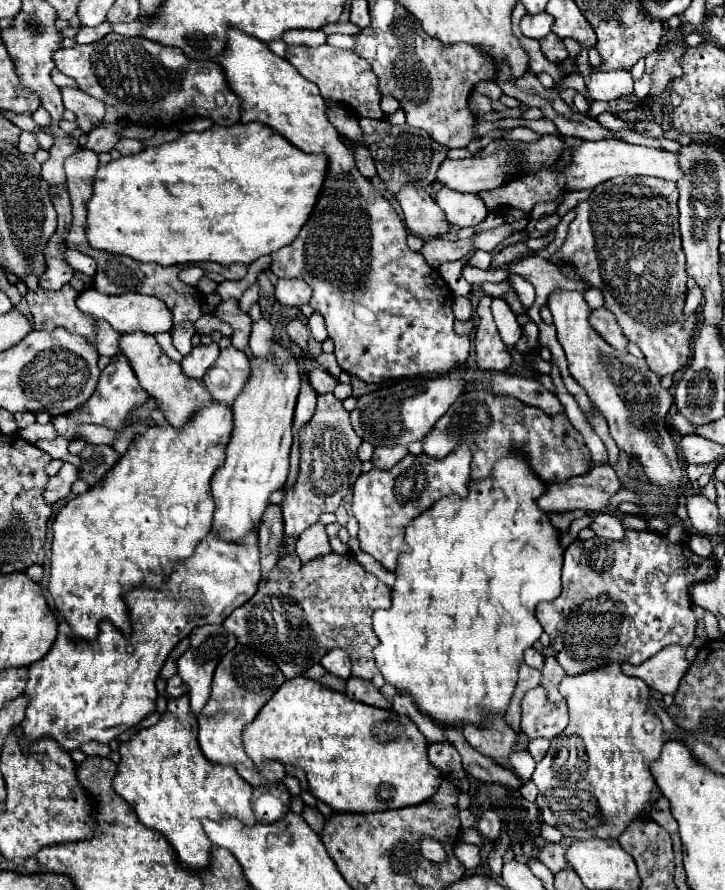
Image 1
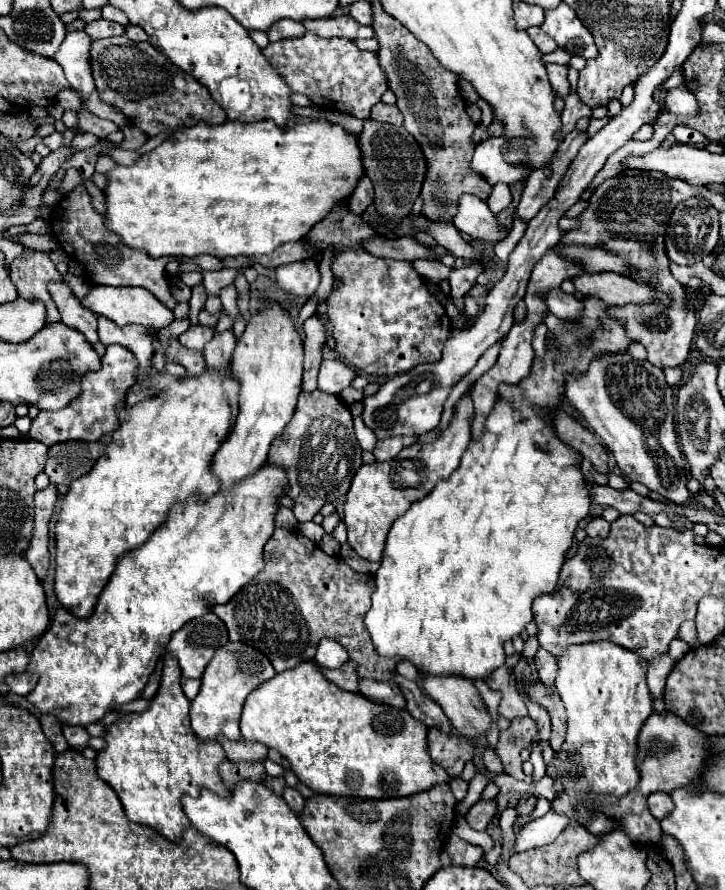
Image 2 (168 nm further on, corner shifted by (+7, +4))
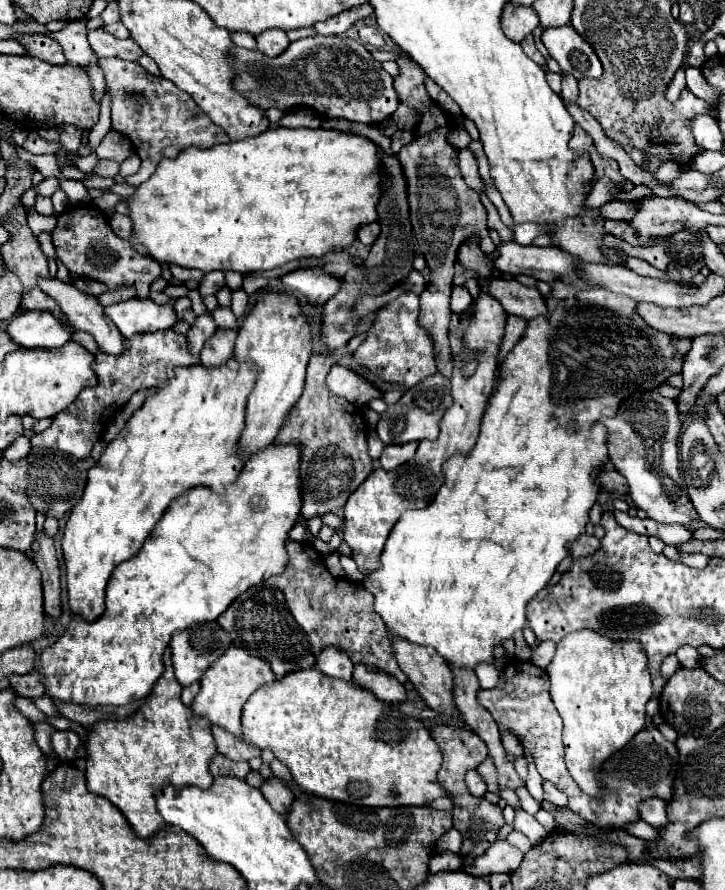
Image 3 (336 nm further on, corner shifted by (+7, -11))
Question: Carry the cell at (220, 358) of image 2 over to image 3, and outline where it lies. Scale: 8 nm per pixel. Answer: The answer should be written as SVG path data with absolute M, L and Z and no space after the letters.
M218 328L218 332L206 342L206 348L200 352L200 362L206 368L226 364L234 354L234 340L238 330L224 330Z

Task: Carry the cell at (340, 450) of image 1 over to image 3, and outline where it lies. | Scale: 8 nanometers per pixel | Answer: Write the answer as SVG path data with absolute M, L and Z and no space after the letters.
M314 354L308 364L304 394L290 410L290 420L282 428L276 444L300 446L300 482L302 482L302 516L306 520L336 512L346 506L348 496L368 478L374 470L366 452L366 424L362 410L330 396L326 392L326 372L334 366L334 360L322 354Z

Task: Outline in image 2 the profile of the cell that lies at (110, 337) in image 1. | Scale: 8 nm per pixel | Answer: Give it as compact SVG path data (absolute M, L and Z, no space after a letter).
M62 281L50 283L50 295L54 297L54 303L56 303L58 311L60 311L62 323L68 325L68 327L72 327L72 329L78 329L80 333L84 333L86 339L94 345L98 341L96 315L90 313L88 309L84 309L82 303L80 303L80 299Z

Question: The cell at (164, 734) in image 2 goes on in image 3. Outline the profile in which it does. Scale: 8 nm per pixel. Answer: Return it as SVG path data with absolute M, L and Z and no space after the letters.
M170 650L164 652L164 674L154 684L144 706L126 720L104 720L92 726L86 742L86 780L88 790L110 800L140 838L158 834L164 820L156 810L154 792L162 786L174 786L180 792L186 786L210 788L210 762L216 756L216 744L210 728L194 720L188 706L180 702L182 686L172 668Z

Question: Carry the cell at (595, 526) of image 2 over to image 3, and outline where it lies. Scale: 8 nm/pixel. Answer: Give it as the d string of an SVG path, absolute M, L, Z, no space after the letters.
M582 534L574 544L570 544L570 550L572 550L574 558L588 556L598 548L600 548L600 540L596 536L588 536L588 534Z

